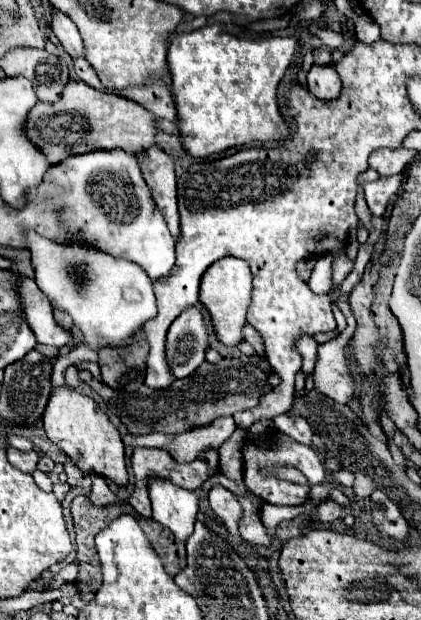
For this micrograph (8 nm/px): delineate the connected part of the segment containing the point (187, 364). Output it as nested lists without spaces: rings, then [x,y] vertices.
[[[190,307],[174,319],[166,335],[166,359],[172,377],[182,379],[198,369],[198,365],[204,363],[206,347],[208,335],[202,313],[198,307]]]

